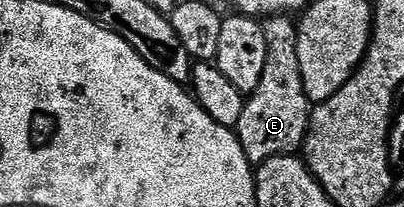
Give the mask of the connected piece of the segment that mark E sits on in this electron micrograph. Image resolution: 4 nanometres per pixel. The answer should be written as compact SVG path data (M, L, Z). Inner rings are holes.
M290 16L266 18L262 22L265 35L265 71L261 83L247 97L245 111L241 111L241 123L234 134L239 138L252 166L258 167L265 159L295 155L303 148L307 129L311 126L313 102L305 95L305 83L301 79L301 62L297 59L299 26Z

